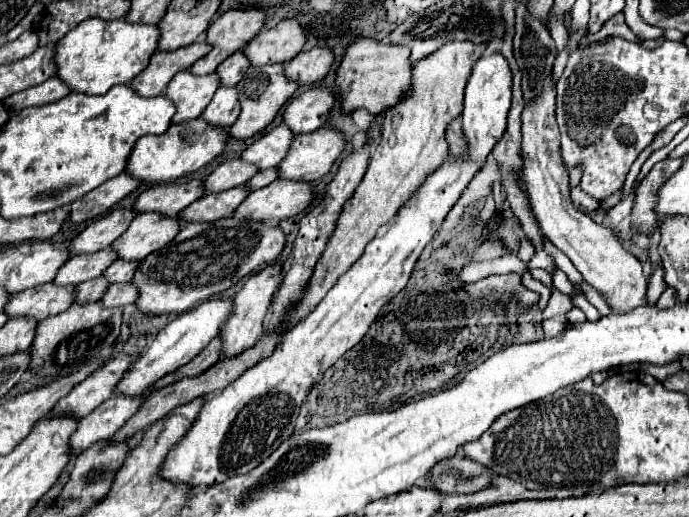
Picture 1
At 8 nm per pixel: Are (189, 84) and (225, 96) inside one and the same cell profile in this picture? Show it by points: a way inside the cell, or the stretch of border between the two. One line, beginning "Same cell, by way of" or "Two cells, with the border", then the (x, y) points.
Two cells, with the border (201, 118), (202, 113), (210, 104), (210, 101), (212, 100), (212, 97), (214, 96), (214, 93), (218, 90), (219, 86)

